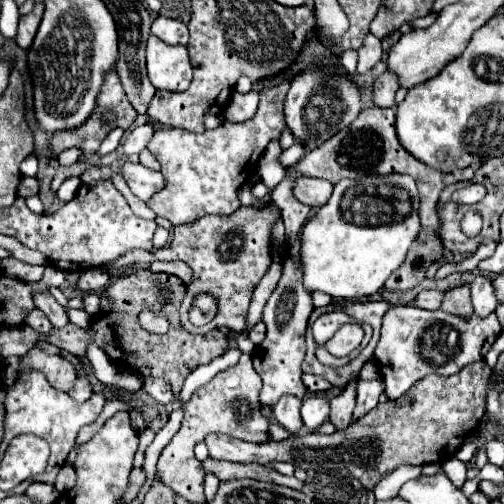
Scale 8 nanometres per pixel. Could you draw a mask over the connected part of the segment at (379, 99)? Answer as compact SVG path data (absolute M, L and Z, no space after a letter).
M385 70L375 78L373 84L373 102L381 108L391 108L395 104L395 92L399 88L399 76L391 70Z

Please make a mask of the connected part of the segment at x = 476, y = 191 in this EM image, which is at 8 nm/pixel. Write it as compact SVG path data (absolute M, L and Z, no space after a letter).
M469 184L469 186L461 188L461 190L455 190L453 196L451 196L451 200L453 200L455 204L461 204L461 206L463 206L463 204L471 206L471 204L479 202L483 196L485 196L485 188L483 188L481 184Z

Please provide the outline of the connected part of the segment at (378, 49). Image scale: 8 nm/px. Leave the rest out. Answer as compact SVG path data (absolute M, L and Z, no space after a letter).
M369 34L363 42L363 46L359 48L359 62L357 62L357 72L365 74L367 70L371 70L383 56L383 46L381 40L375 38L373 34Z

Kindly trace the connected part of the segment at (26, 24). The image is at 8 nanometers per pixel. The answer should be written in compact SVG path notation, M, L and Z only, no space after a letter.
M39 2L39 4L35 4L35 8L29 12L29 14L25 14L25 16L21 16L19 18L19 30L17 30L17 44L23 48L23 50L27 50L29 46L31 46L31 42L33 42L33 38L35 38L35 32L37 32L37 28L39 28L39 22L41 22L41 16L43 16L43 4Z

